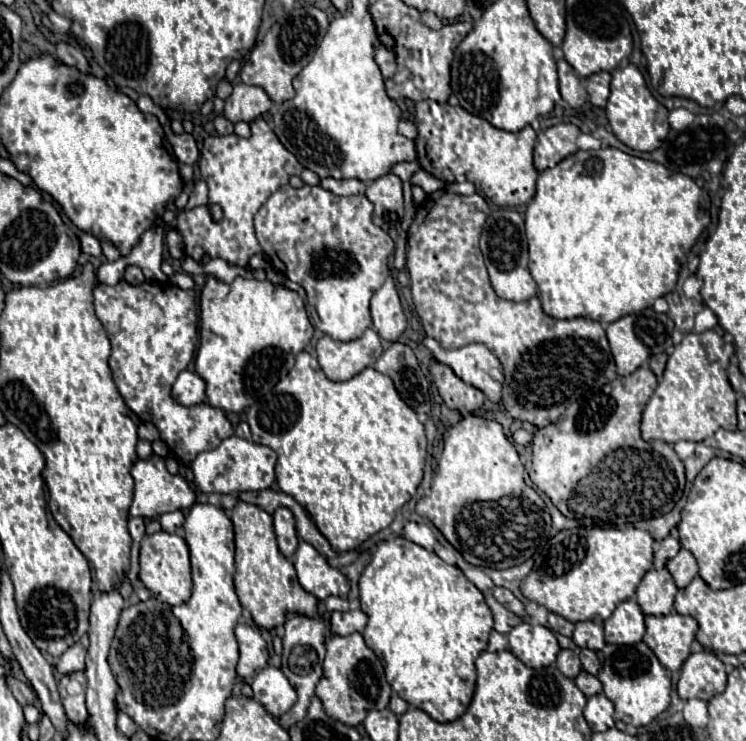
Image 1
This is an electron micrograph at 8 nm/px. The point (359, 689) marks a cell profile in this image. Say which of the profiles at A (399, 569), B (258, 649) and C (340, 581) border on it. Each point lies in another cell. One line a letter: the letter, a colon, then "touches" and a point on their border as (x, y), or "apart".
A: touches (378, 659)
B: apart
C: apart

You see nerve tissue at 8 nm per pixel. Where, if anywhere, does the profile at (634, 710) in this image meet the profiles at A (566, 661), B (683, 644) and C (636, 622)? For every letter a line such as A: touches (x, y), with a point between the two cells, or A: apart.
A: apart
B: touches (655, 655)
C: touches (624, 644)

